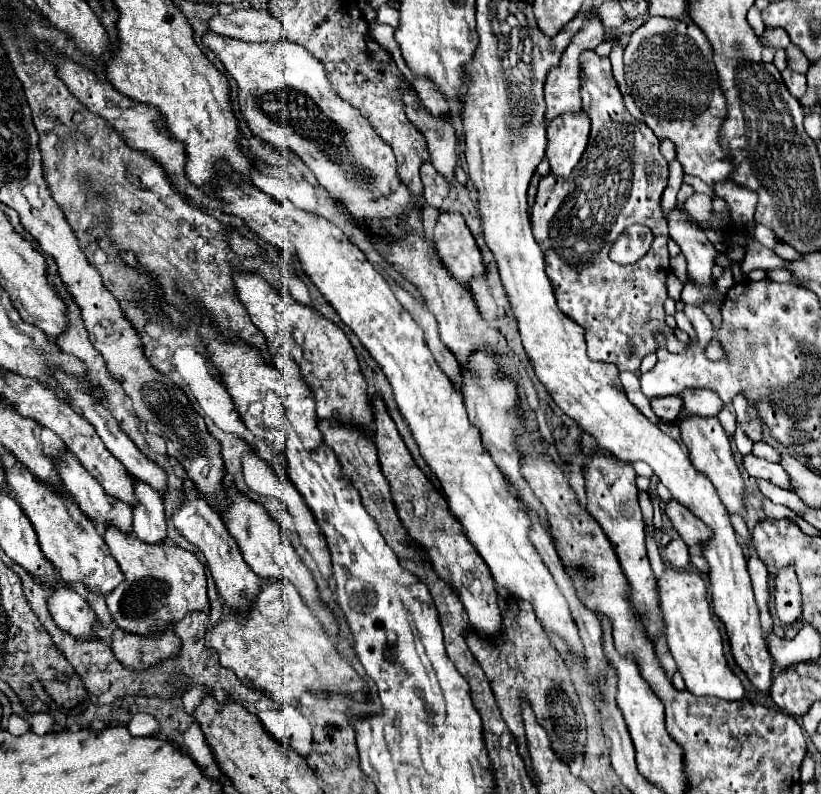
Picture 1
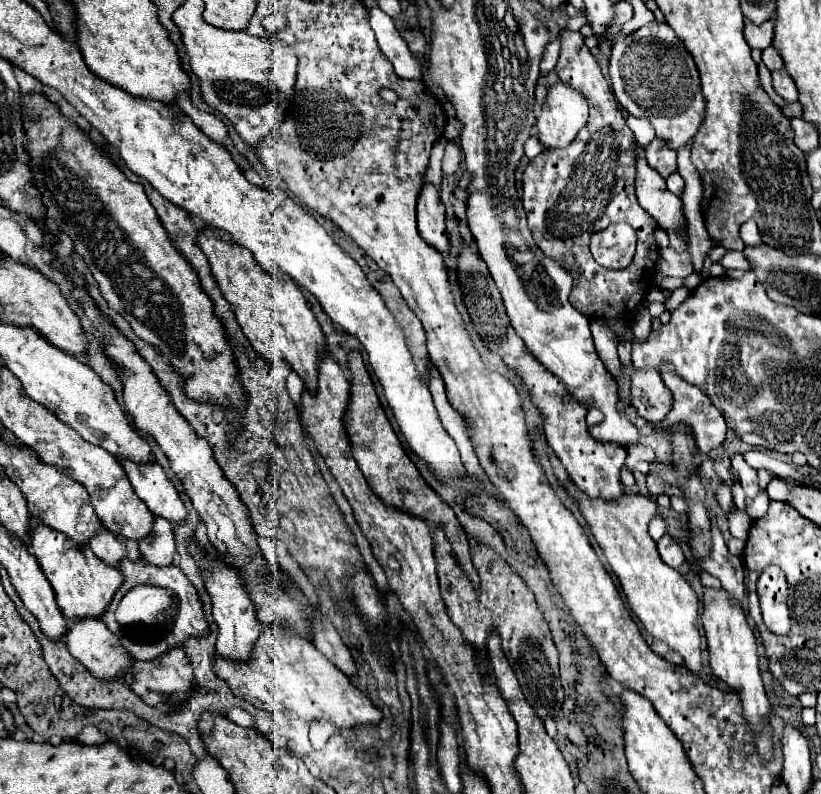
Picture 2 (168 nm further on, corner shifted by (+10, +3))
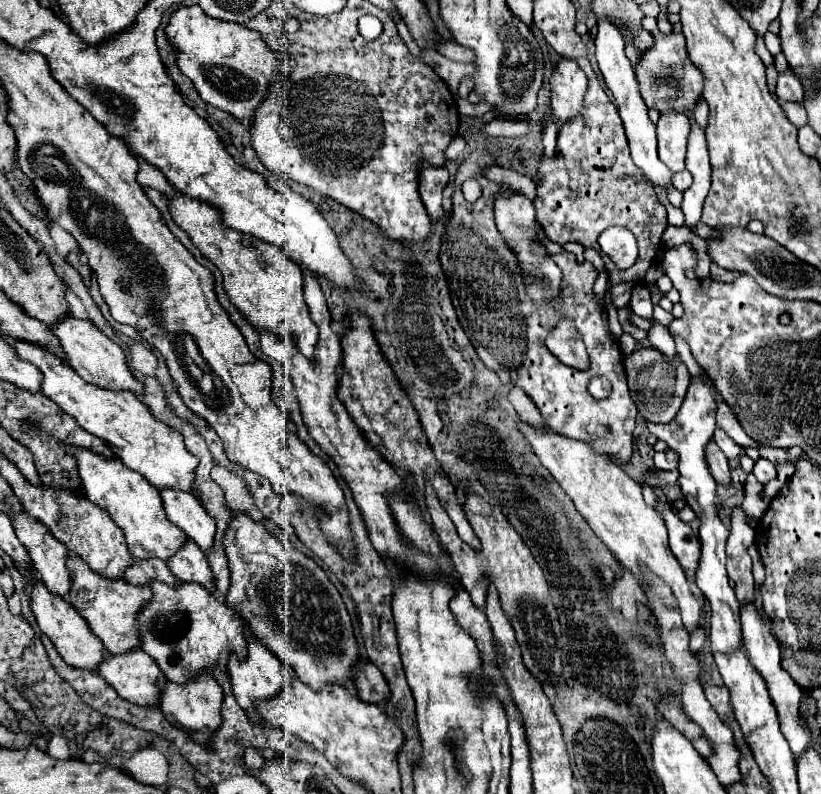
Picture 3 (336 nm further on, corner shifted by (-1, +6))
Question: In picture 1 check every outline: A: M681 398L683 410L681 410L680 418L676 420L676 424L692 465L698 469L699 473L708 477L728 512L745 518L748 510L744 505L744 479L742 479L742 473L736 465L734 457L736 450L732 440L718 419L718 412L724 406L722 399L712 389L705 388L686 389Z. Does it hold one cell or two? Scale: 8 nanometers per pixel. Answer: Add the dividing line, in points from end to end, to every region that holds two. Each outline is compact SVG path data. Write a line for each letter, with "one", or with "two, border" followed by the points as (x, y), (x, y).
A: two, border (680, 416), (699, 415), (717, 416)

